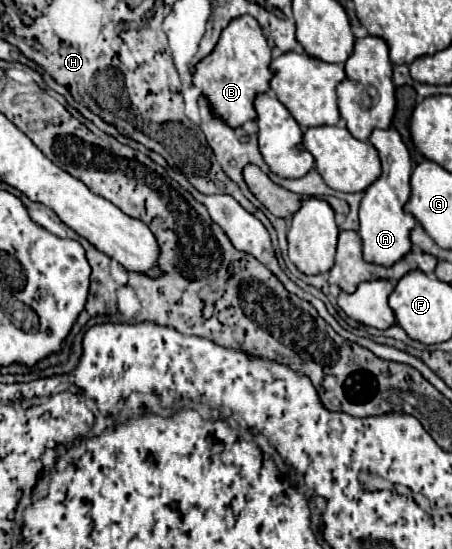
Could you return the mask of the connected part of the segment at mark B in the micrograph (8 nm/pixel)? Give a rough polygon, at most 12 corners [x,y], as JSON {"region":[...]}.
{"region":[[253,16],[221,32],[193,84],[219,118],[257,118],[271,48]]}

